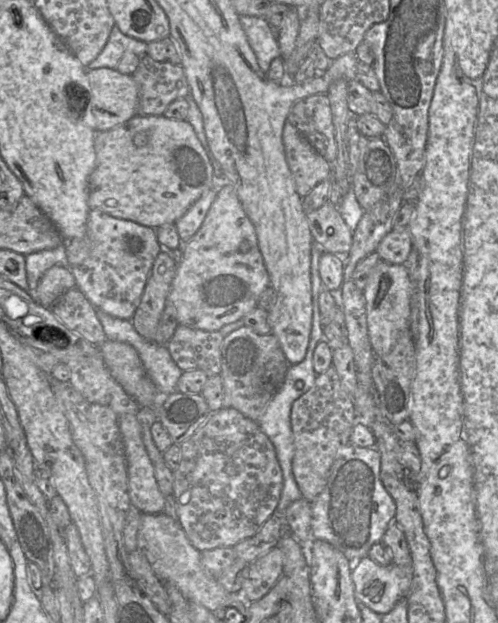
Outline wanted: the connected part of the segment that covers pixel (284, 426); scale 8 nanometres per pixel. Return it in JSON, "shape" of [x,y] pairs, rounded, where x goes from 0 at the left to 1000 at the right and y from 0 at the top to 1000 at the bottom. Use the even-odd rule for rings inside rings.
{"shape":[[[629,387],[624,396],[629,510],[627,510],[627,530],[622,536],[620,557],[616,562],[614,573],[606,581],[598,584],[580,586],[566,616],[548,634],[530,666],[518,676],[522,689],[526,690],[528,695],[534,697],[534,700],[540,703],[540,706],[544,708],[544,711],[552,719],[556,738],[560,742],[566,758],[568,780],[566,780],[562,803],[552,822],[552,825],[558,825],[564,830],[568,830],[568,823],[582,809],[606,799],[606,793],[598,783],[598,778],[590,769],[586,758],[586,738],[590,732],[590,705],[584,687],[584,655],[592,642],[596,642],[610,631],[614,631],[624,624],[637,605],[637,600],[629,591],[629,567],[637,552],[643,547],[651,547],[649,525],[645,520],[645,504],[641,496],[641,474],[647,464],[651,464],[641,438],[641,419],[647,406],[649,401],[645,395]]]}

